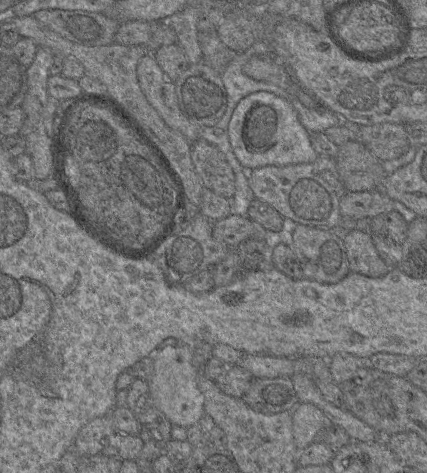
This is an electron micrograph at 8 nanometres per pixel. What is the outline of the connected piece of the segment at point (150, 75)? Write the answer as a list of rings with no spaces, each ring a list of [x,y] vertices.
[[[152,52],[139,61],[137,78],[147,101],[170,128],[180,132],[190,142],[200,138],[200,128],[180,110],[175,84],[167,79]]]

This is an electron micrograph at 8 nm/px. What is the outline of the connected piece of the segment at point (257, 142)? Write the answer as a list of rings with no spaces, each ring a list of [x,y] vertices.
[[[266,91],[252,93],[240,100],[228,126],[233,152],[244,169],[312,163],[318,158],[311,134],[301,124],[291,102]]]

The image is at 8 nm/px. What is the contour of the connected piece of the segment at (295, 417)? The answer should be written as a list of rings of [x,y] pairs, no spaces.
[[[299,402],[291,411],[293,438],[299,452],[306,449],[309,445],[319,438],[319,433],[326,427],[326,416],[321,409],[311,403]]]

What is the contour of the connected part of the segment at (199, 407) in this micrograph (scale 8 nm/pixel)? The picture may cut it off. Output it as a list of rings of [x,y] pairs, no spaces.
[[[182,344],[179,347],[164,347],[149,356],[154,361],[152,376],[147,381],[151,405],[160,410],[172,425],[184,428],[198,424],[205,414],[204,397],[197,383],[200,370],[195,365],[193,348]]]

